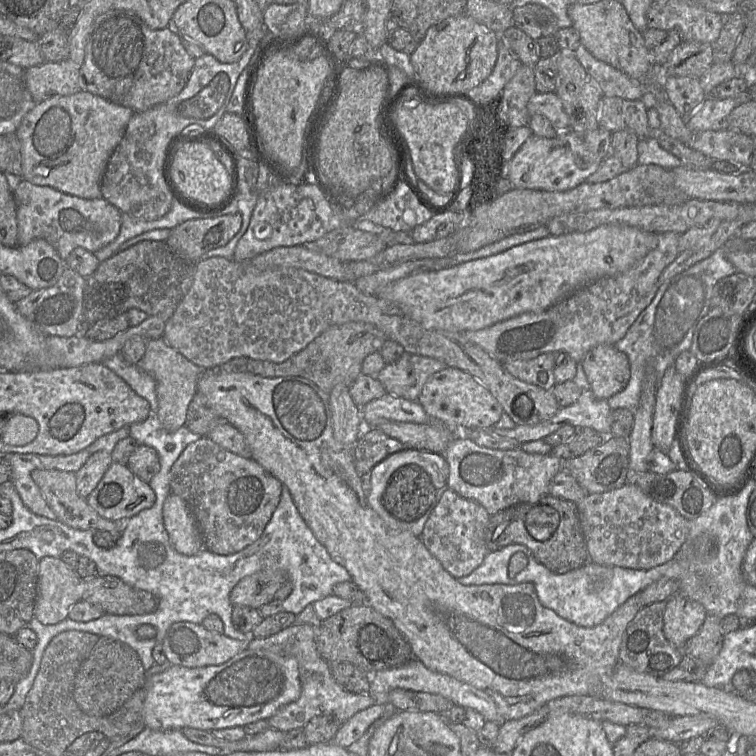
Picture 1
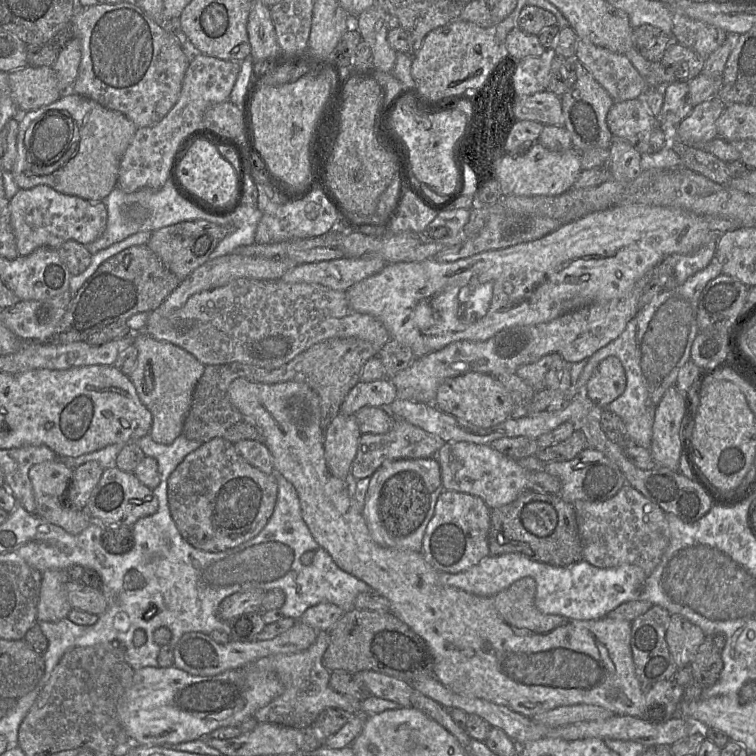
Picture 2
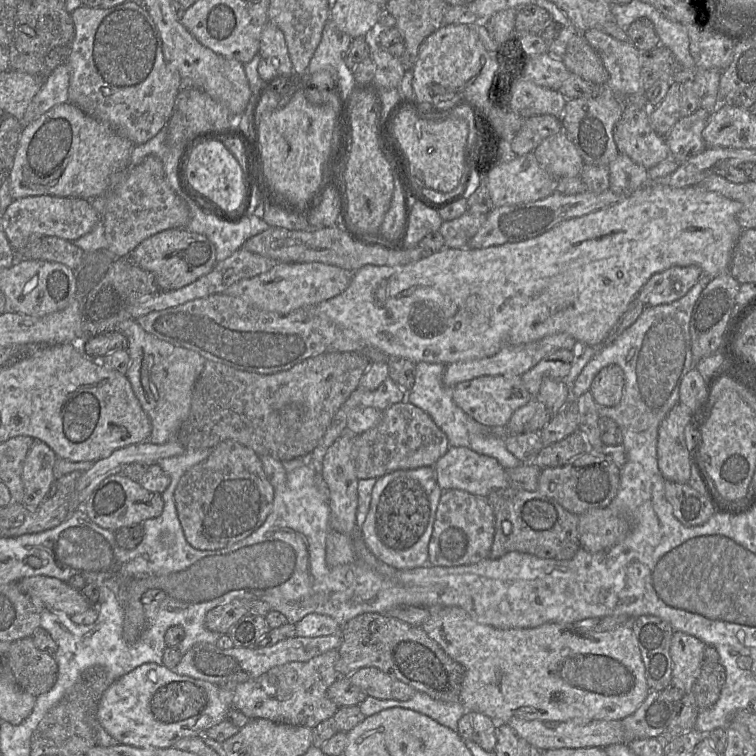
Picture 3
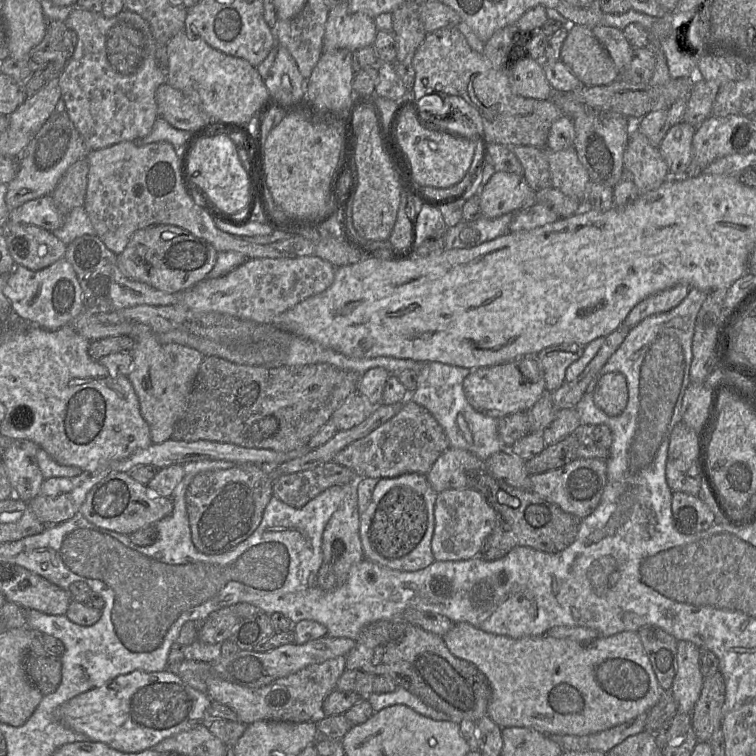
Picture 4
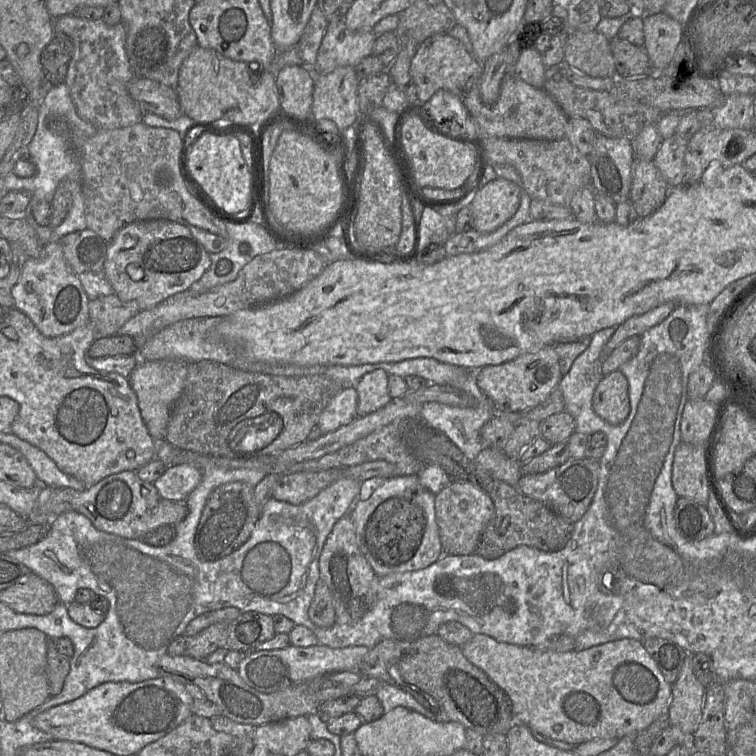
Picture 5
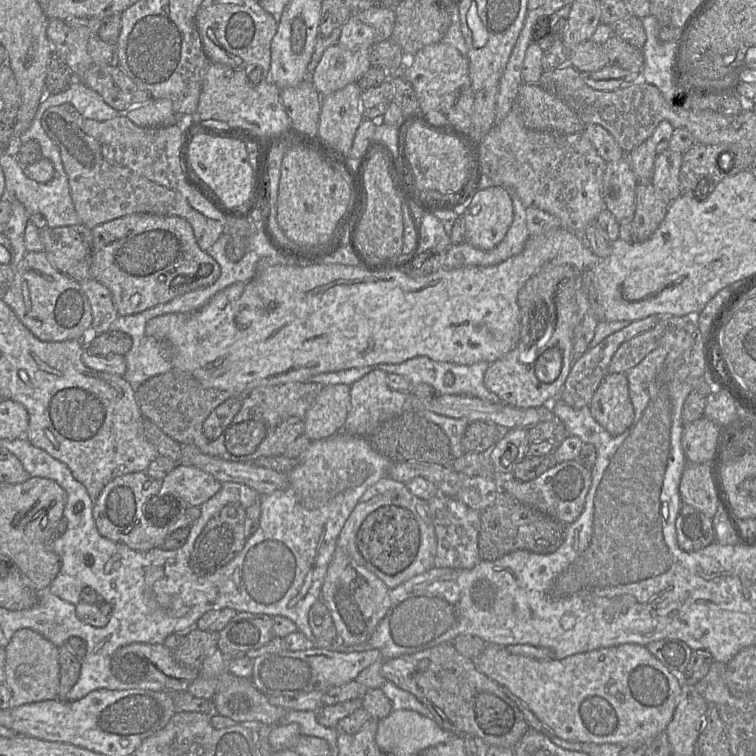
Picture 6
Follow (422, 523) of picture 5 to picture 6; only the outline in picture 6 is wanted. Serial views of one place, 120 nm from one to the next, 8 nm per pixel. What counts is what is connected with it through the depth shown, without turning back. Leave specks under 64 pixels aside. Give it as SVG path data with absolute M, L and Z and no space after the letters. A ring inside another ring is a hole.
M398 481L396 482L400 485L389 485L389 487L376 493L369 500L359 501L353 509L353 511L351 512L347 521L345 522L337 541L337 549L346 552L346 554L349 555L358 565L361 565L367 568L372 573L374 573L379 579L381 579L386 584L386 586L389 589L392 589L400 585L401 583L409 580L410 578L424 573L430 570L431 568L435 567L435 557L437 551L437 539L432 518L430 515L430 510L428 507L428 502L412 494L405 483Z

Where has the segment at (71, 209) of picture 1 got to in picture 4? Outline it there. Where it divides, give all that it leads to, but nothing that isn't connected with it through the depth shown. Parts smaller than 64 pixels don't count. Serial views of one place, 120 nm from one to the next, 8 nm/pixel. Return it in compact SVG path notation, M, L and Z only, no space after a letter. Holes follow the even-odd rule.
M51 195L42 196L10 210L7 220L37 226L53 232L64 224L65 215L56 207Z

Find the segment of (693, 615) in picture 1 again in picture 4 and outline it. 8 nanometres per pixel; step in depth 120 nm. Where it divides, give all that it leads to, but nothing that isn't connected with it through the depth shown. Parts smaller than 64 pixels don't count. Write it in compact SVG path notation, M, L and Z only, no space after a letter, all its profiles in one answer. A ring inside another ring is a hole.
M691 641L677 642L677 668L670 689L677 703L677 712L691 714L700 696L704 679L700 671L700 652L700 648Z

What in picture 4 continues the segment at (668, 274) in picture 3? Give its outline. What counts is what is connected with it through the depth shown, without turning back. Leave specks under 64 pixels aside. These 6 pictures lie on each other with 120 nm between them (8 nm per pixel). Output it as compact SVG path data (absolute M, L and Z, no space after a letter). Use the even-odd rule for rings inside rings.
M677 284L648 296L634 306L623 325L632 329L648 316L670 311L685 299L690 288L687 284Z

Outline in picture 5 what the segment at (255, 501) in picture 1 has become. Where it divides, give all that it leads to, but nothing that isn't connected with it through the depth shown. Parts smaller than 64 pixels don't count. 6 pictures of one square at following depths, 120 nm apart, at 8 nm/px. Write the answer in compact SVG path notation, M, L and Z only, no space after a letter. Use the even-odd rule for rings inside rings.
M230 482L216 488L208 497L194 536L194 548L201 561L219 560L238 549L249 538L261 510L254 500L254 488L243 482Z

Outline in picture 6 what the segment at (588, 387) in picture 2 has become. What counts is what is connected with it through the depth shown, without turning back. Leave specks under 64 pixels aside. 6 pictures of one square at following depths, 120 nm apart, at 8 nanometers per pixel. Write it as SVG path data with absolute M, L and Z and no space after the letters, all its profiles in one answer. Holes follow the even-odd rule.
M608 373L594 393L589 408L592 417L611 435L623 434L634 420L626 374Z

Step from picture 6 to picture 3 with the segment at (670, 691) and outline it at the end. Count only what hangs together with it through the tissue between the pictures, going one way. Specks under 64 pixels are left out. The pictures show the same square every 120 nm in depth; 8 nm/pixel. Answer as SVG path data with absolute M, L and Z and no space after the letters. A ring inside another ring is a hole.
M461 607L427 609L430 616L421 627L464 668L459 703L497 723L514 718L621 721L636 711L650 690L631 626L601 632L566 623L498 629L479 623Z

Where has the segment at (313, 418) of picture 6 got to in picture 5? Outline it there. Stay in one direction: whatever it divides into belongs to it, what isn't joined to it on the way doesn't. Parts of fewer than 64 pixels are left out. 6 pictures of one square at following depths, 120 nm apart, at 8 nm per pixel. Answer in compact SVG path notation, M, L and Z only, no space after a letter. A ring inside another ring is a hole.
M345 386L325 407L316 427L327 434L350 423L357 417L357 402L355 387Z

